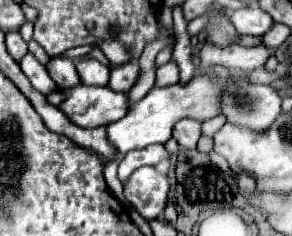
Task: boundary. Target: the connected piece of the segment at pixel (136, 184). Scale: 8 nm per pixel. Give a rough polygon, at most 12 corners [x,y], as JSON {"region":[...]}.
{"region":[[141,166],[127,180],[125,198],[145,220],[167,206],[167,176]]}

